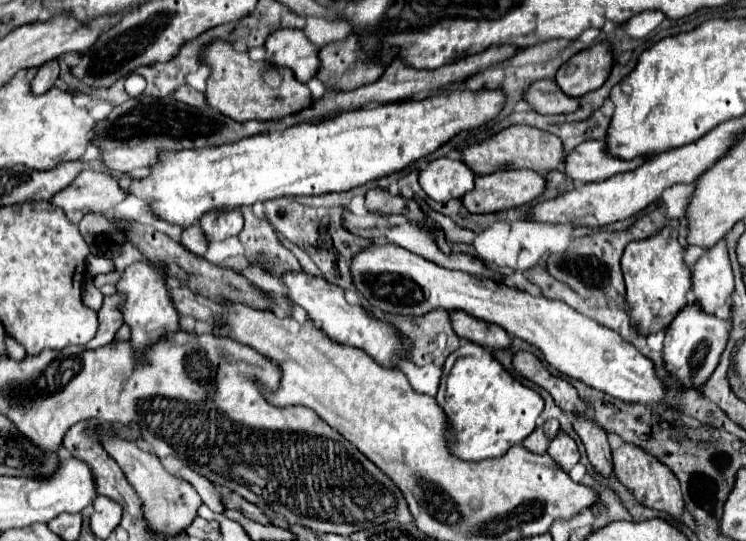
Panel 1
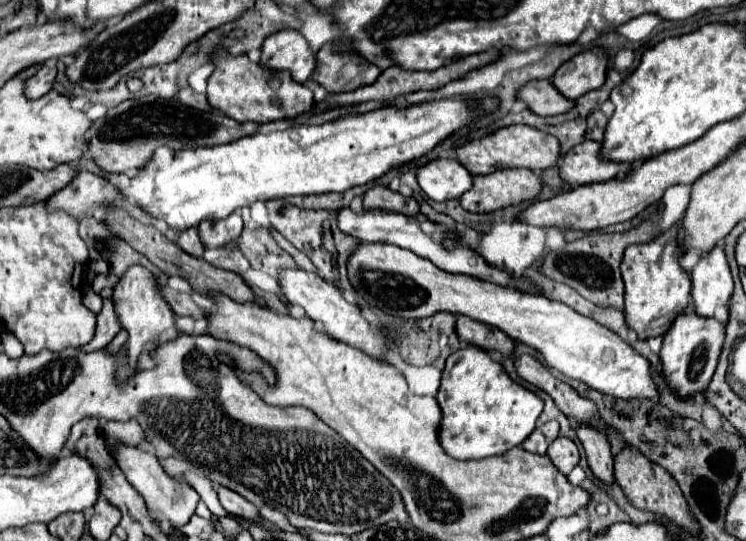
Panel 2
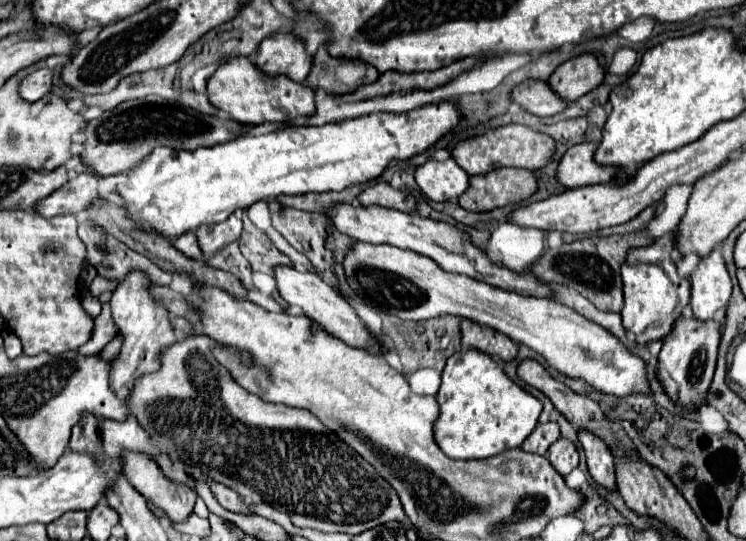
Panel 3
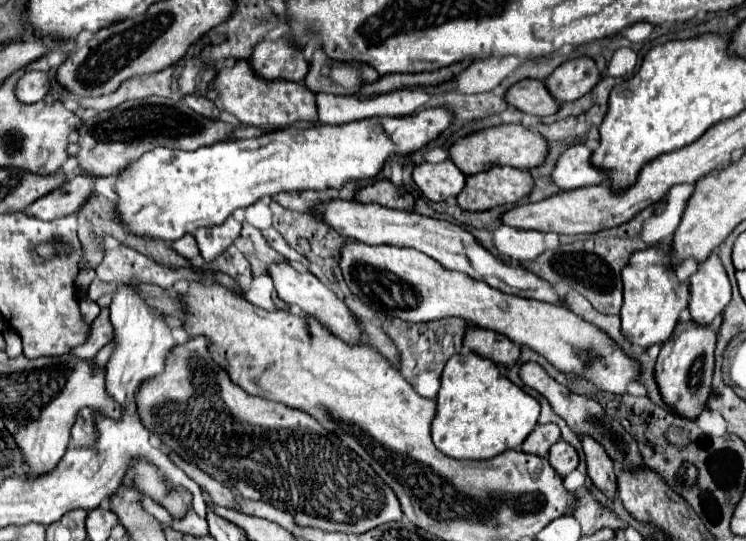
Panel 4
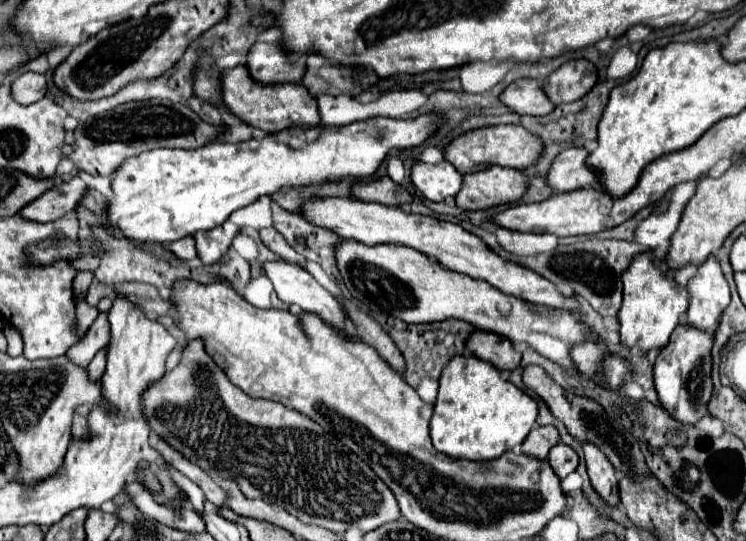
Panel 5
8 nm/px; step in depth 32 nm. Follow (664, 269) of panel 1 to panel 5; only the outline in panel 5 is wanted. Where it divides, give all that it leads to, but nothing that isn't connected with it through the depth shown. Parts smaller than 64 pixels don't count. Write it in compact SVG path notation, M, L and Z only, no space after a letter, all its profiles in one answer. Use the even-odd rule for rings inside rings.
M650 252L640 254L632 260L630 268L622 274L622 284L624 300L618 312L620 342L628 348L638 346L642 352L648 352L652 348L662 350L668 344L672 330L680 324L680 316L688 308L688 294L678 292L674 288L674 282L668 276L664 276L658 268L654 268Z

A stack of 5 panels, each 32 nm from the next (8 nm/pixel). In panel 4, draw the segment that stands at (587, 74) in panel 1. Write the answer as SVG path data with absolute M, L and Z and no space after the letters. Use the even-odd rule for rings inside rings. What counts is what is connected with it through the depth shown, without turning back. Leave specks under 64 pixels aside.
M574 58L560 64L546 80L550 96L556 102L574 102L588 94L600 82L600 70L592 58Z

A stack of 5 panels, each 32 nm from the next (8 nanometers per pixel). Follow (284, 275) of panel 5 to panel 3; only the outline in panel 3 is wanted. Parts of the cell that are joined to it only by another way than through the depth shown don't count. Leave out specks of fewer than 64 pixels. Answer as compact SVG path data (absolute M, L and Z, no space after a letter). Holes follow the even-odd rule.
M276 266L274 268L274 280L276 280L276 288L280 292L280 296L288 302L288 304L296 304L304 310L304 314L314 320L322 330L326 330L328 334L340 338L342 342L356 346L356 348L370 348L374 352L380 352L376 340L370 336L366 324L358 318L358 314L354 312L354 308L332 288L328 286L320 276L316 276L314 272L298 272L292 266Z

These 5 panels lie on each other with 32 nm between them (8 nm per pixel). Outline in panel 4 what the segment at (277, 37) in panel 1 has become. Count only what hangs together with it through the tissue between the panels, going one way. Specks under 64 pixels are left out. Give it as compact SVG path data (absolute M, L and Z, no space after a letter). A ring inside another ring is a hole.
M280 38L276 42L258 42L248 58L252 70L262 80L292 80L302 82L308 72L308 62L302 50Z

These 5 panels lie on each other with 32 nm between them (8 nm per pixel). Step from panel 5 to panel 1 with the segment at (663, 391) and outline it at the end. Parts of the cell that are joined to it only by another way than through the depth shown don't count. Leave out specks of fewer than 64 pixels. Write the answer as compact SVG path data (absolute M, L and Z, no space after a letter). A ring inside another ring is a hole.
M696 304L686 306L680 312L680 316L676 316L672 320L672 324L666 330L662 358L664 358L666 370L678 384L682 384L682 388L698 390L706 384L708 376L712 376L714 368L718 366L720 354L726 348L726 340L728 340L728 332L730 332L728 326L730 326L730 320L720 320L712 314L706 314Z

